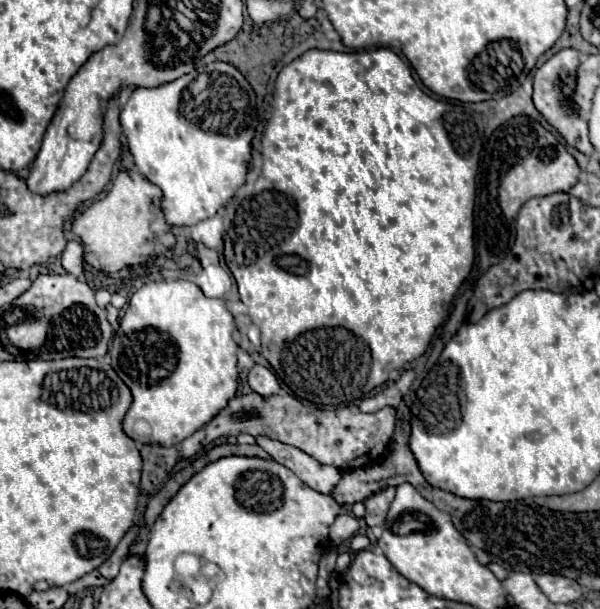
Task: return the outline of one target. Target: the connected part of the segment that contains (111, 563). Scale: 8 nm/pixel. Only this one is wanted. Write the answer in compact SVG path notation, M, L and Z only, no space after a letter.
M134 525L134 527L122 537L122 541L120 541L118 547L116 547L116 551L98 567L98 571L100 571L106 579L114 579L114 577L118 575L118 569L120 569L122 561L128 557L128 549L130 549L130 545L136 541L138 533L140 533L140 527Z

